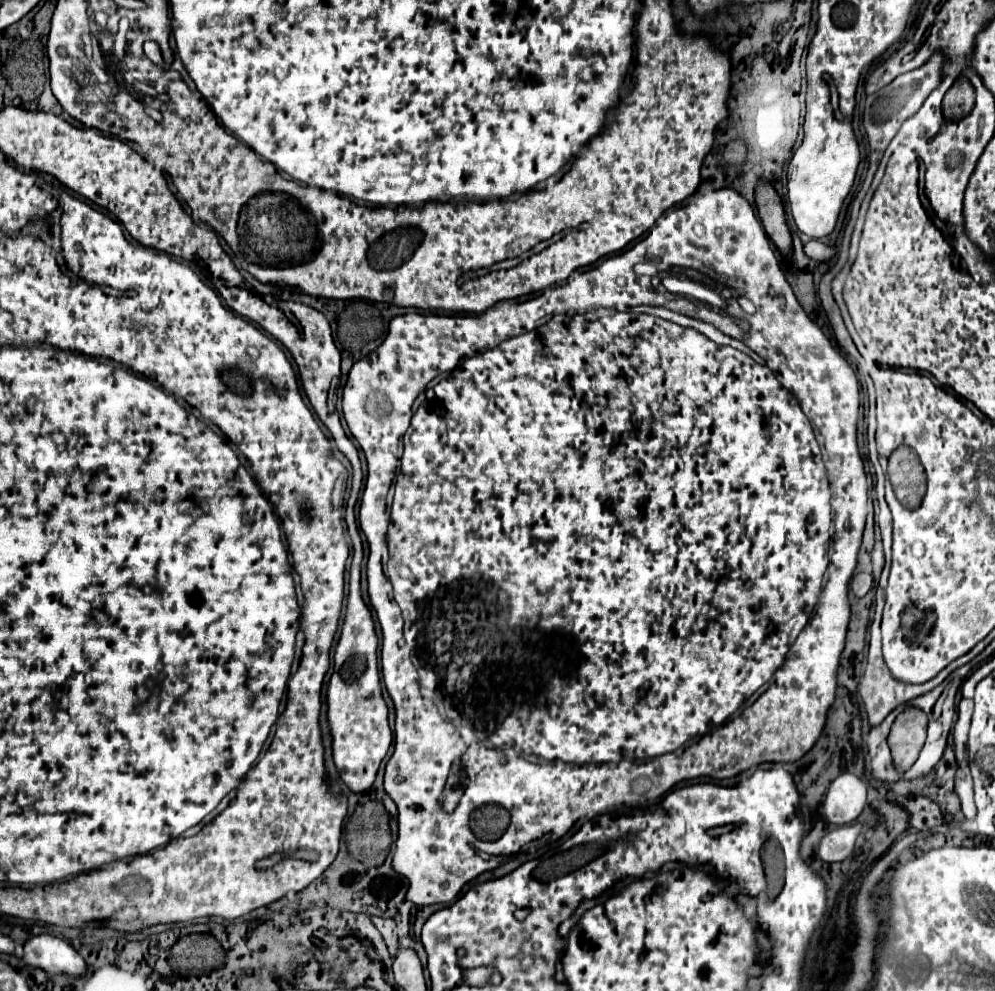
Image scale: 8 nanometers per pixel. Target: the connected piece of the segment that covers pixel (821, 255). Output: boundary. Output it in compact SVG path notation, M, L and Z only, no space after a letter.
M811 239L811 241L805 245L805 255L811 257L813 261L817 261L817 263L829 261L831 257L835 257L835 253L837 253L835 247L825 245L825 243L821 243L821 241L815 241L815 239Z

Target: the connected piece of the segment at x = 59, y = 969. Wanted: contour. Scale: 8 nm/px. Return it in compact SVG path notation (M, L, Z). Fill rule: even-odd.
M35 935L29 937L23 945L23 959L33 967L41 967L49 973L67 973L83 975L85 961L73 949L71 943L53 935Z

